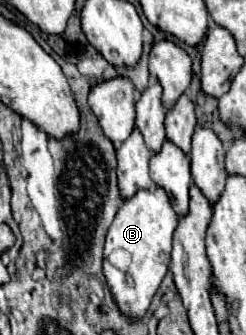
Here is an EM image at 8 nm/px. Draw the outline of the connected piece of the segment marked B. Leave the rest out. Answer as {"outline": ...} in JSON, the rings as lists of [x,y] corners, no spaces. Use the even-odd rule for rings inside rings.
{"outline":[[[163,187],[139,189],[133,197],[125,199],[121,209],[115,215],[115,221],[109,227],[105,241],[105,259],[103,271],[111,293],[123,313],[137,319],[155,295],[161,285],[161,279],[167,273],[171,259],[171,241],[177,227],[177,213],[171,207],[171,199]]]}

